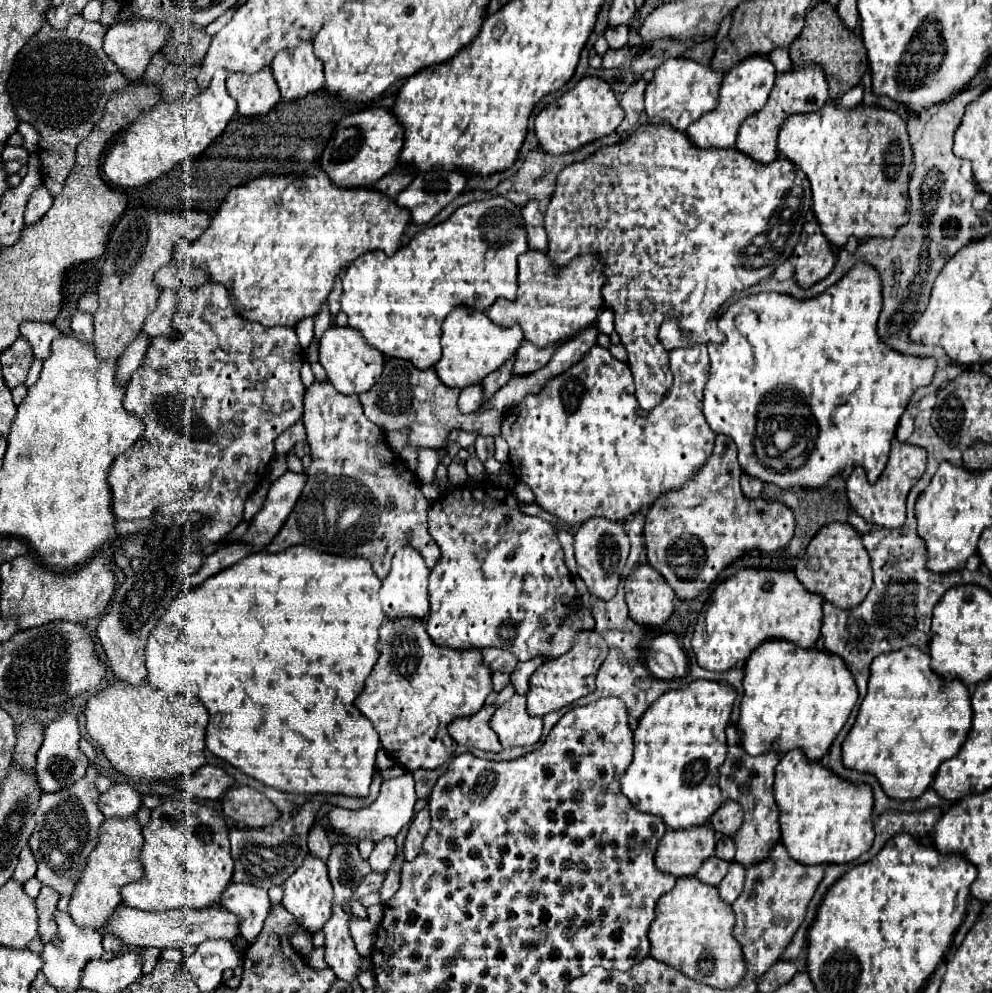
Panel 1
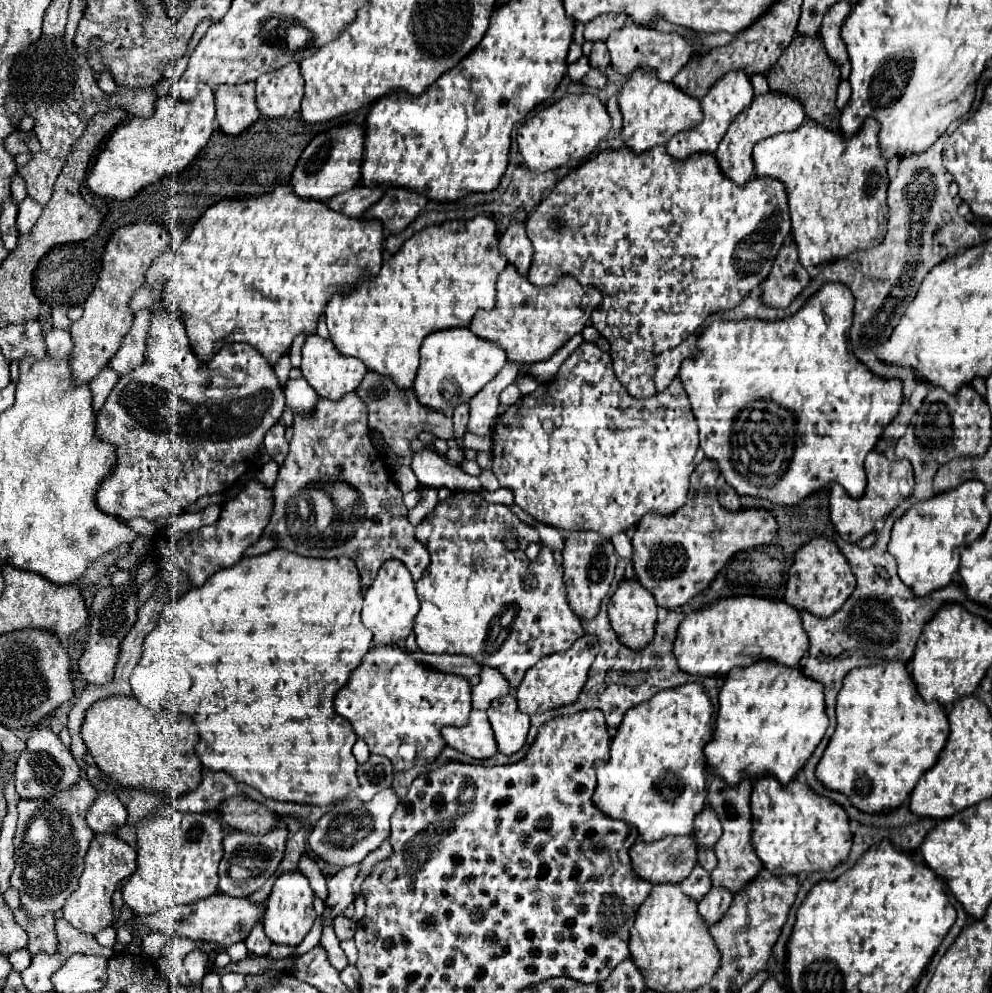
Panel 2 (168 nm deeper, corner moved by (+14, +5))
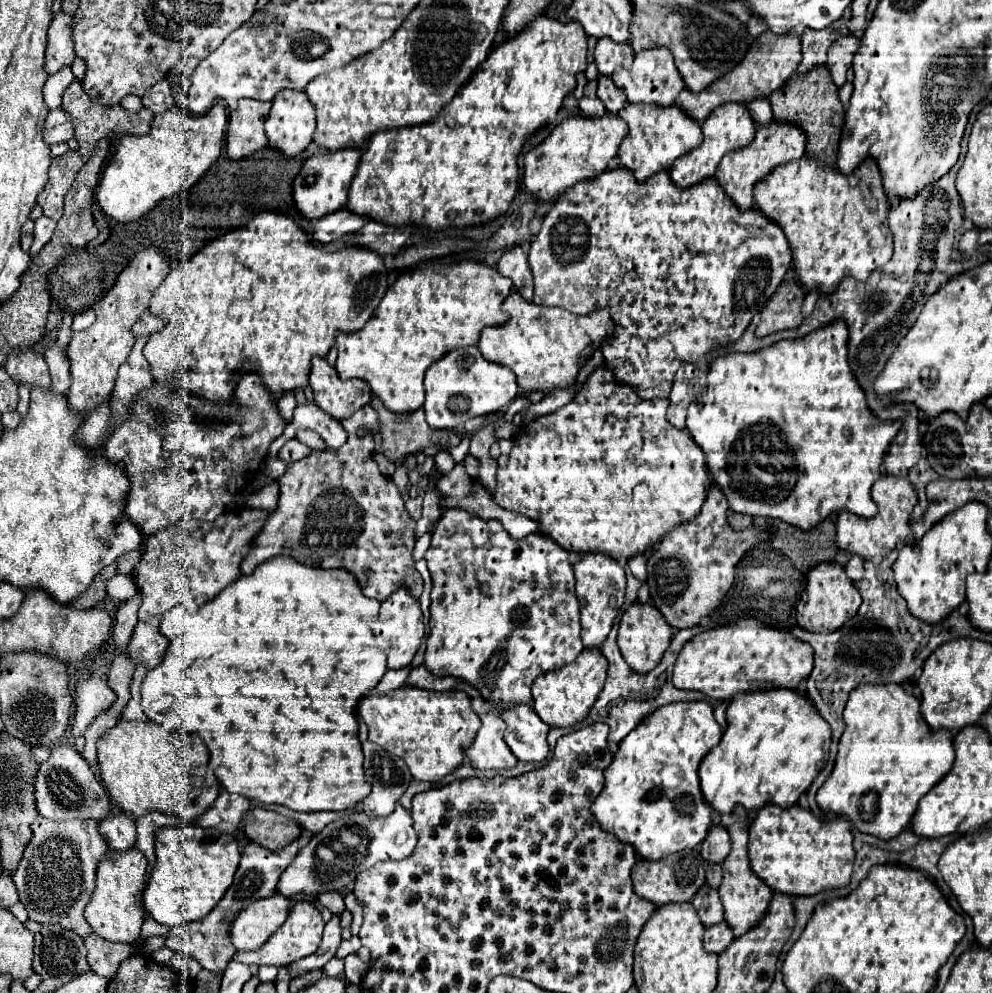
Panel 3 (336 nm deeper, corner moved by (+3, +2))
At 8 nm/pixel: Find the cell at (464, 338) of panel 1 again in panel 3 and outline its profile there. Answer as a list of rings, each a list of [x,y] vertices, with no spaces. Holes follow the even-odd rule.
[[[477,346],[451,350],[445,358],[433,362],[425,372],[425,414],[431,428],[459,428],[467,418],[505,410],[507,404],[519,394],[513,372],[507,366],[497,366],[481,356]]]

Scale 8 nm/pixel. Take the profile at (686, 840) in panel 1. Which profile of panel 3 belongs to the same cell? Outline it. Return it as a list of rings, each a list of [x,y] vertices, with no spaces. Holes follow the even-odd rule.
[[[677,852],[669,858],[661,858],[661,862],[641,862],[639,858],[631,870],[633,888],[641,898],[653,902],[655,906],[663,906],[669,902],[691,902],[695,892],[705,884],[705,864],[707,862],[697,852]]]

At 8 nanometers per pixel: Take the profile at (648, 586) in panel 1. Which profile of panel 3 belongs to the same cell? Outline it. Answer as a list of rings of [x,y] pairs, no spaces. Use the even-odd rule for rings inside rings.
[[[633,602],[629,608],[623,610],[621,622],[619,622],[619,636],[617,636],[617,644],[621,648],[621,654],[625,658],[625,662],[637,670],[637,672],[649,672],[653,670],[659,660],[663,658],[665,650],[669,648],[669,642],[673,638],[673,628],[665,622],[665,618],[661,618],[659,610],[653,604],[641,604],[641,602]]]

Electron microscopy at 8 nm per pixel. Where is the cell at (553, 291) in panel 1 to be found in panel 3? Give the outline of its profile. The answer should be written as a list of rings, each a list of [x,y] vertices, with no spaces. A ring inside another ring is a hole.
[[[513,290],[501,306],[509,314],[509,320],[501,326],[487,326],[481,330],[479,350],[485,360],[505,364],[517,376],[519,390],[523,394],[541,390],[549,392],[555,386],[571,386],[577,378],[579,368],[591,358],[591,354],[601,348],[605,336],[613,332],[613,320],[607,310],[593,310],[585,316],[573,314],[557,306],[539,306],[527,302]]]

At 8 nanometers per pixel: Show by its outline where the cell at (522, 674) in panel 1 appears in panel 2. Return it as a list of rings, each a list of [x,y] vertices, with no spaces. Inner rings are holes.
[[[484,667],[480,671],[480,683],[476,687],[472,687],[472,707],[474,709],[488,709],[492,701],[496,701],[498,697],[504,697],[510,693],[508,681],[490,667]]]

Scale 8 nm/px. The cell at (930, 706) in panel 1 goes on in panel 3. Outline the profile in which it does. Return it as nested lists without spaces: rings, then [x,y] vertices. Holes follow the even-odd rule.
[[[861,684],[849,694],[845,712],[845,732],[839,740],[839,752],[835,768],[817,792],[817,802],[825,812],[847,816],[861,832],[873,834],[881,840],[891,840],[903,832],[917,810],[919,798],[923,798],[953,766],[953,732],[931,730],[921,716],[921,702],[903,690],[901,684]]]

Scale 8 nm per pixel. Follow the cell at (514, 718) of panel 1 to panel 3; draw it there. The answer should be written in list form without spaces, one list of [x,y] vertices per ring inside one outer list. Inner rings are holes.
[[[529,704],[505,708],[501,718],[507,724],[505,742],[521,762],[541,762],[549,754],[547,734],[551,728]]]

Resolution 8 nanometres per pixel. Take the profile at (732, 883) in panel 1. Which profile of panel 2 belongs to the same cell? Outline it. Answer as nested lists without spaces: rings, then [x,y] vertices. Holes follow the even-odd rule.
[[[712,887],[710,895],[706,895],[706,899],[702,903],[698,903],[698,915],[708,927],[712,927],[726,915],[730,903],[732,903],[730,891],[722,889],[722,887],[720,889]]]

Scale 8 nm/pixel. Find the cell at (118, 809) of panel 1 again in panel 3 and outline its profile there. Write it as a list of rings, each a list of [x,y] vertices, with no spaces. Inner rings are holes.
[[[117,810],[117,812],[109,812],[105,816],[105,820],[101,820],[99,824],[99,834],[105,838],[105,842],[109,844],[109,848],[113,850],[129,850],[135,844],[135,820]]]

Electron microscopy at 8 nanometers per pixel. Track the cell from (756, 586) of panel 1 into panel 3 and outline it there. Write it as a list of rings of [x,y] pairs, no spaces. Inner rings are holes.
[[[741,618],[727,626],[709,628],[689,642],[685,642],[681,654],[677,656],[675,670],[673,670],[673,684],[683,690],[699,690],[717,700],[731,700],[737,692],[755,690],[757,686],[765,688],[793,688],[797,690],[801,680],[807,678],[813,670],[813,648],[807,642],[793,638],[791,632],[771,628],[757,618]]]

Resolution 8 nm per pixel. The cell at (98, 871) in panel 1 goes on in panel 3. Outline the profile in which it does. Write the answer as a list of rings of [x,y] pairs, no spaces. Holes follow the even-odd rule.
[[[133,848],[133,850],[109,850],[105,858],[101,858],[97,866],[97,880],[95,880],[95,892],[85,906],[85,920],[89,922],[91,930],[109,940],[109,942],[127,942],[133,944],[139,940],[141,924],[145,920],[145,910],[139,908],[137,892],[145,884],[147,874],[147,860],[145,856]]]

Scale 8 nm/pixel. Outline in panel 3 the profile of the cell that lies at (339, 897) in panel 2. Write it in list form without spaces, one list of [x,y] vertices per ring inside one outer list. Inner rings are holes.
[[[333,914],[331,920],[327,922],[325,926],[325,932],[323,932],[323,940],[317,948],[315,954],[311,954],[309,958],[301,958],[301,962],[293,962],[291,966],[291,976],[299,976],[307,970],[313,970],[313,968],[323,968],[337,952],[339,944],[341,944],[341,924],[339,924],[339,914]]]

